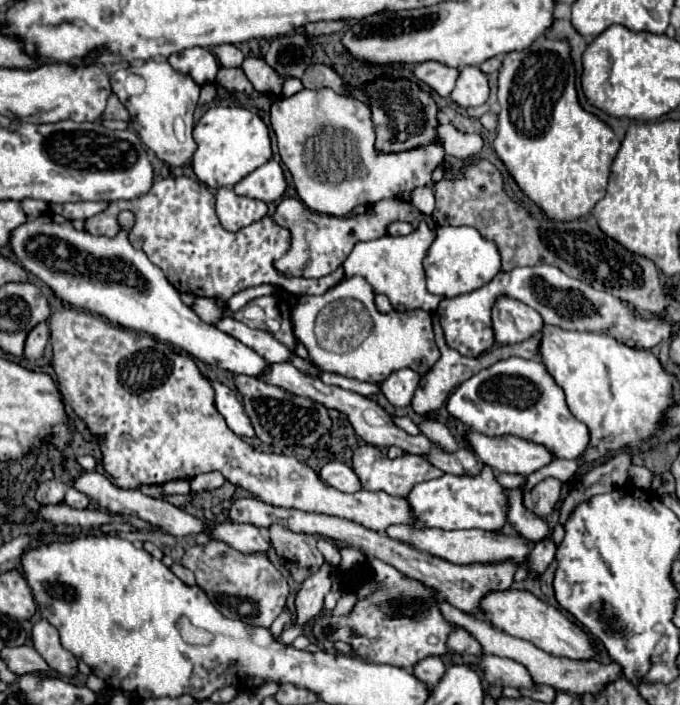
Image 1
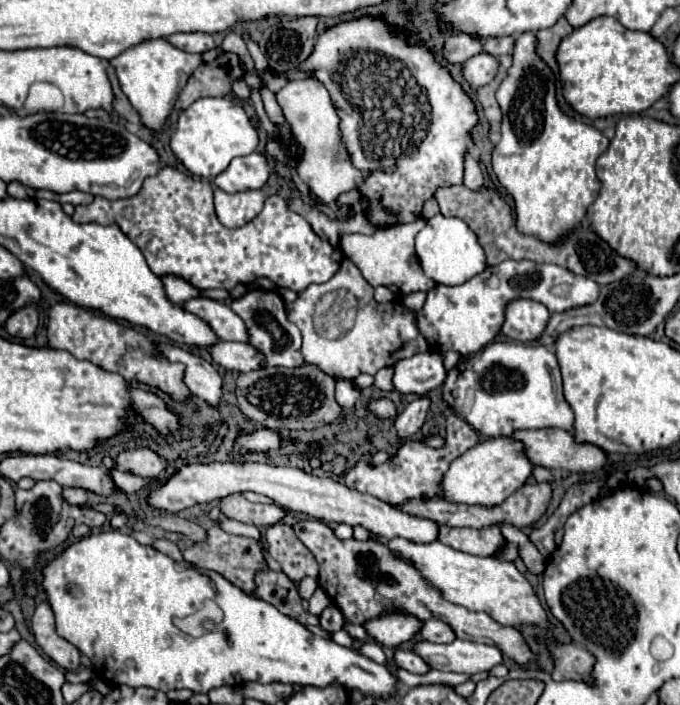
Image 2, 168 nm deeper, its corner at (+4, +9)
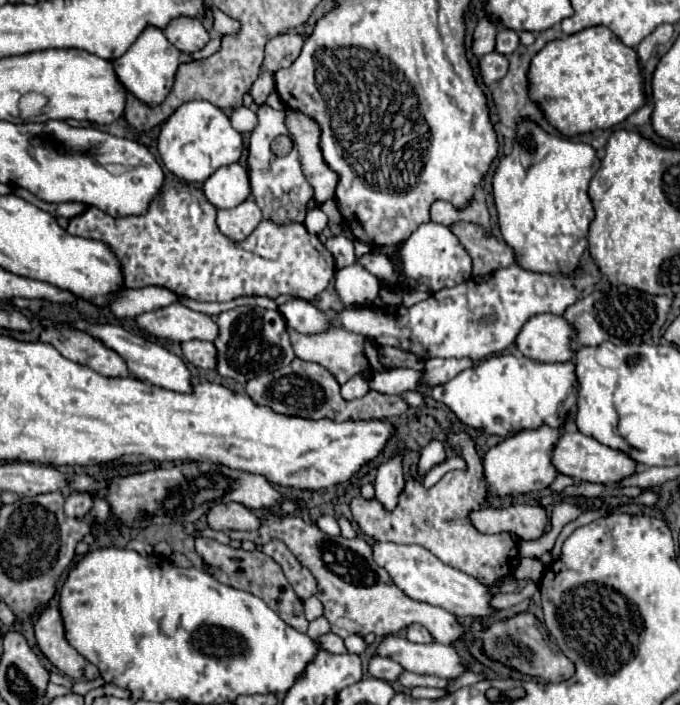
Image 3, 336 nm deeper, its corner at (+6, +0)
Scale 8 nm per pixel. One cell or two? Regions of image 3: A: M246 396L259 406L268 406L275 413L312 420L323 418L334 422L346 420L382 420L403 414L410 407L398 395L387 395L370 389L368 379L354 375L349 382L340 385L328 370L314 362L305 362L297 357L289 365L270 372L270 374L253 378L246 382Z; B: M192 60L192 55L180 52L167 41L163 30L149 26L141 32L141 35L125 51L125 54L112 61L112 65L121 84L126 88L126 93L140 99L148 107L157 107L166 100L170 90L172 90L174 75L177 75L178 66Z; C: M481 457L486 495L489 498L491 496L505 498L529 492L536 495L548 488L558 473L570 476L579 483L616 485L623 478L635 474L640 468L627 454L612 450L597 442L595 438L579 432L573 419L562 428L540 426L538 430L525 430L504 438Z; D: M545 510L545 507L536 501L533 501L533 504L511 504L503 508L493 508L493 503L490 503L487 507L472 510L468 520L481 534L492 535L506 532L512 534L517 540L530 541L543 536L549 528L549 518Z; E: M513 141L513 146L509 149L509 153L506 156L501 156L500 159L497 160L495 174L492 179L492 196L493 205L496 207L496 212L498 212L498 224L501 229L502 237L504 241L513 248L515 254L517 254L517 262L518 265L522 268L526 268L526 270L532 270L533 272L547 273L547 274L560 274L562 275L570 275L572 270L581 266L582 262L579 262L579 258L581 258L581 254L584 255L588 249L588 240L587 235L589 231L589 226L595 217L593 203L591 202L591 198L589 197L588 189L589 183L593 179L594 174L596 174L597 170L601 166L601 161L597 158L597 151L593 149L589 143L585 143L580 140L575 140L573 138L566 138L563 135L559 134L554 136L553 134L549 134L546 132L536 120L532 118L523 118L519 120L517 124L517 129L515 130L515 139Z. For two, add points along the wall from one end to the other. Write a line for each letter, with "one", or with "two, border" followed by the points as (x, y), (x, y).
A: two, border (340, 385), (339, 393), (346, 400), (361, 397), (370, 391)
B: one
C: two, border (562, 428), (550, 453), (550, 462), (558, 472)
D: one
E: one

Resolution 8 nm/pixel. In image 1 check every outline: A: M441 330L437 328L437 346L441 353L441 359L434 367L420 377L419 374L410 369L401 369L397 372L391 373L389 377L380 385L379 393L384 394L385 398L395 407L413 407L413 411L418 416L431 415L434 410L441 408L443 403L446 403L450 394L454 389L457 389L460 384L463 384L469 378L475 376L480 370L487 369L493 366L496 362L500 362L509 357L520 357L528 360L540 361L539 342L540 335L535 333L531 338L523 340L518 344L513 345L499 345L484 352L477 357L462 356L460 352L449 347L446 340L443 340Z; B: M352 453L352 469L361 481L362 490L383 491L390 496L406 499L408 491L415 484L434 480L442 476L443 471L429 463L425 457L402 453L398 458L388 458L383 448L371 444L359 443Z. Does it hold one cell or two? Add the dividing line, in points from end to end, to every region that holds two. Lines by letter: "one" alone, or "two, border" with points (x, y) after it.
A: two, border (420, 377), (411, 395), (411, 404)
B: one

